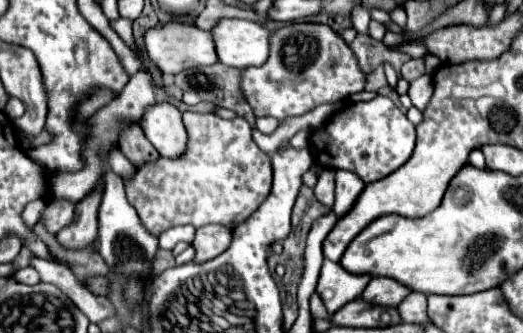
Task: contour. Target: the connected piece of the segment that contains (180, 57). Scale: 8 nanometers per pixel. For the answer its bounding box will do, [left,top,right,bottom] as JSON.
[144,21,218,73]

